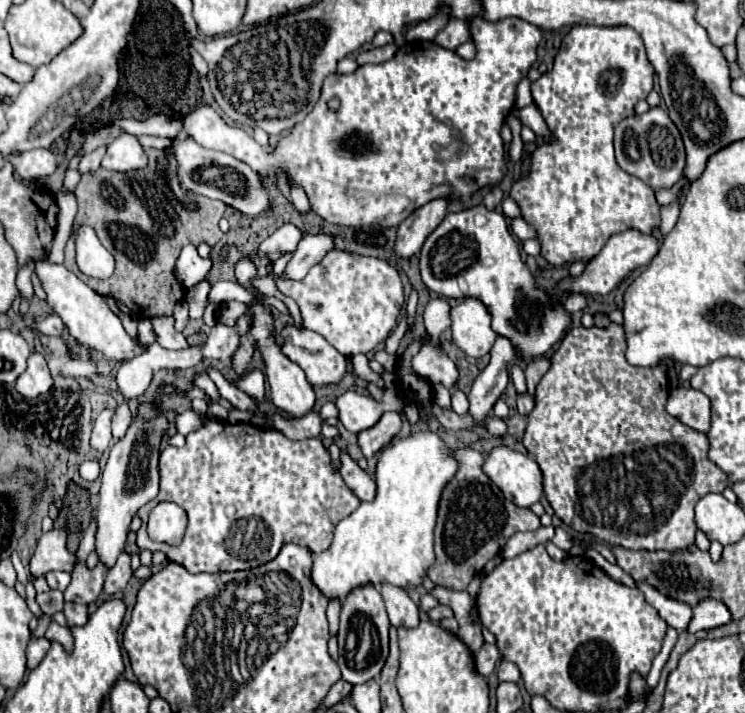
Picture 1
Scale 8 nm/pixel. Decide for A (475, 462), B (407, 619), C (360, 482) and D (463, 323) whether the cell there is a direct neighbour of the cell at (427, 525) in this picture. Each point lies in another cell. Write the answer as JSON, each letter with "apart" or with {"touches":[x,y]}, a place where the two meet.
{"A":{"touches":[437,508]},"B":{"touches":[394,585]},"C":{"touches":[375,491]},"D":"apart"}

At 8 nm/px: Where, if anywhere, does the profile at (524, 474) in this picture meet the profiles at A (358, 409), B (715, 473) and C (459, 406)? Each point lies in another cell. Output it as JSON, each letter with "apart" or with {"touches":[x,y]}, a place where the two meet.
{"A":"apart","B":{"touches":[540,469]},"C":"apart"}

